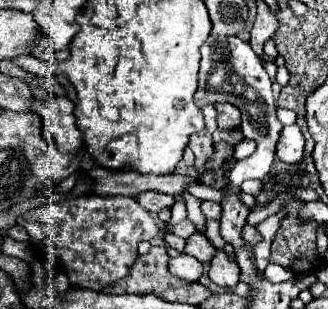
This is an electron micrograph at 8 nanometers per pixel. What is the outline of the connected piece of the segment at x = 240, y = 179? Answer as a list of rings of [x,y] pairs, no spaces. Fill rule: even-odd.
[[[237,36],[229,38],[207,38],[205,46],[201,46],[201,70],[199,70],[199,88],[195,92],[195,104],[201,108],[203,104],[229,102],[241,110],[241,132],[247,138],[257,140],[257,150],[247,158],[235,162],[229,174],[229,186],[239,188],[245,180],[269,174],[271,164],[275,160],[275,144],[281,134],[281,122],[275,116],[275,98],[271,90],[271,78],[265,72],[261,58],[251,50],[249,42],[243,42]]]

